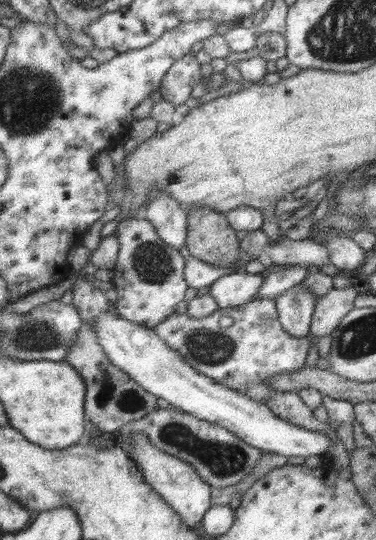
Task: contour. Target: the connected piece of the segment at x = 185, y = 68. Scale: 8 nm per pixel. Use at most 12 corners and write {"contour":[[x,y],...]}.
{"contour":[[193,53],[177,59],[160,80],[157,97],[184,104],[201,77]]}

